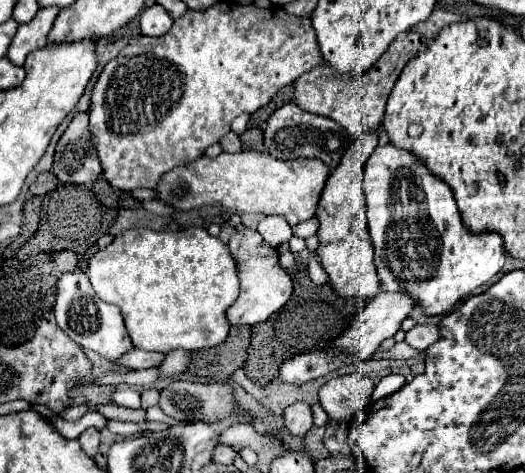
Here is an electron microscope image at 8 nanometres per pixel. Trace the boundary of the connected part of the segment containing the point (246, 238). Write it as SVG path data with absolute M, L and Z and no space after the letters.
M255 229L237 231L229 241L231 255L237 261L237 273L241 291L235 303L225 311L229 325L257 325L267 321L275 311L279 311L293 295L291 277L279 267L277 249L263 241L263 237Z

